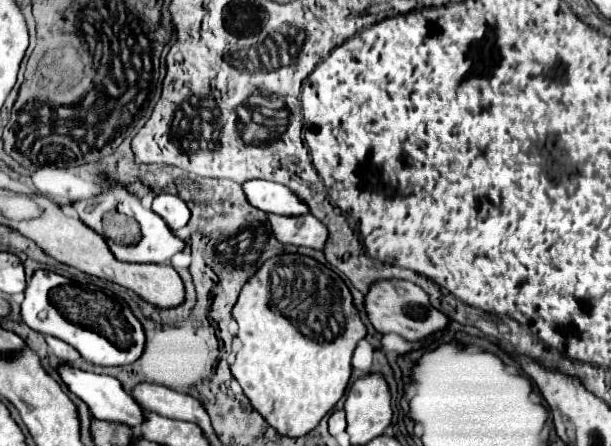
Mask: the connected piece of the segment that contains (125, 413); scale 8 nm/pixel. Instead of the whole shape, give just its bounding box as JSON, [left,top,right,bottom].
[59,366,145,428]

